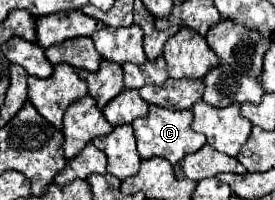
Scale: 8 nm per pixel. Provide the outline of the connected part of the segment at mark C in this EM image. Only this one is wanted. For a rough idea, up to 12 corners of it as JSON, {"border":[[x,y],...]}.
{"border":[[149,106],[133,120],[141,160],[177,164],[205,146],[191,110]]}

